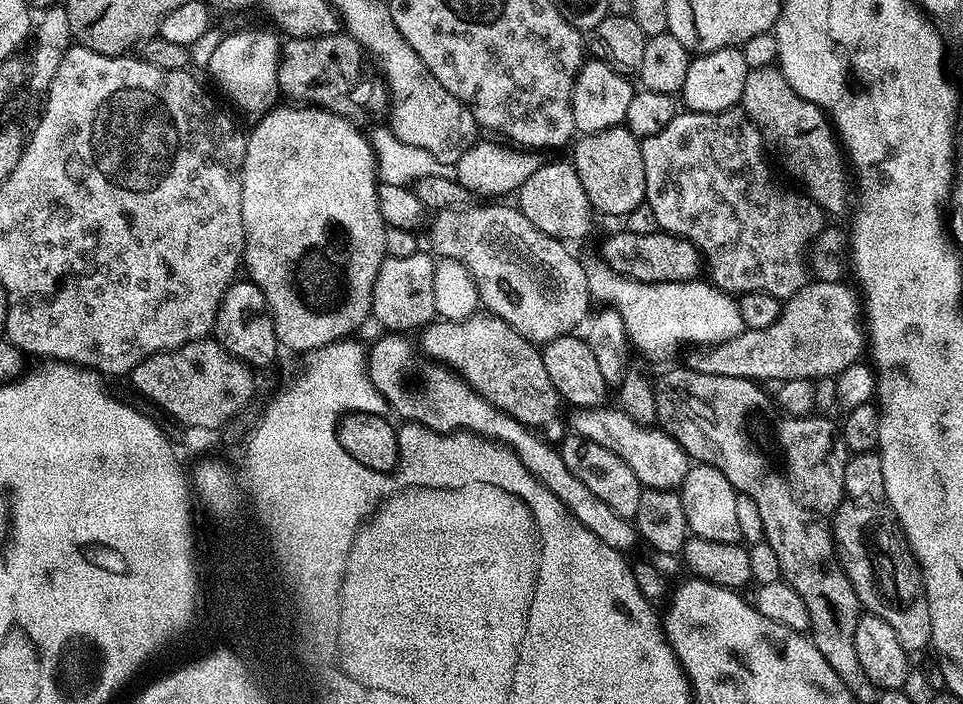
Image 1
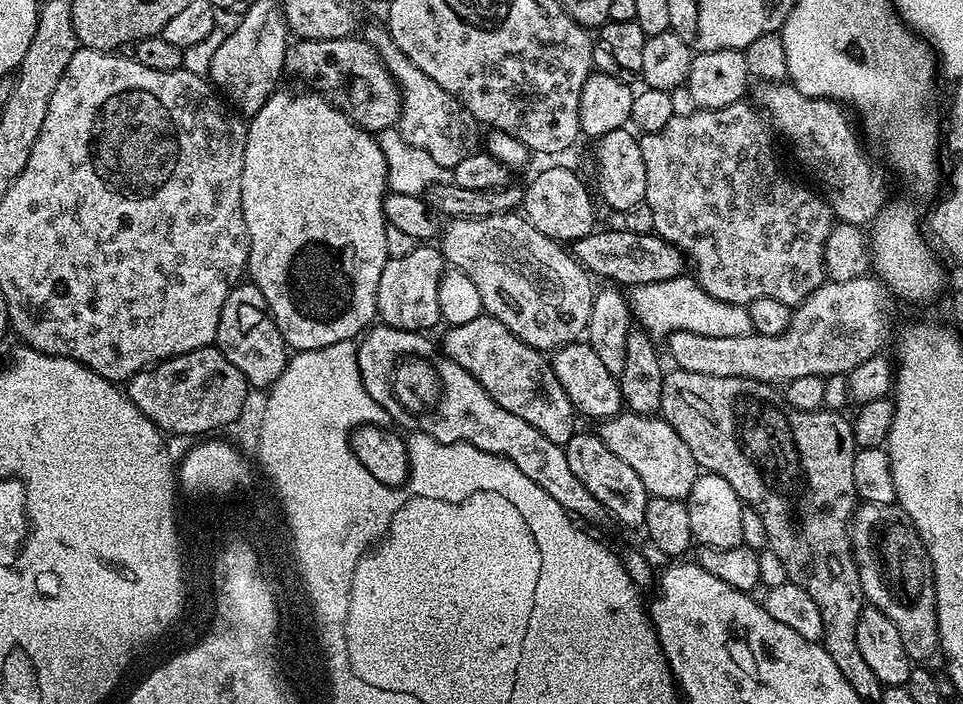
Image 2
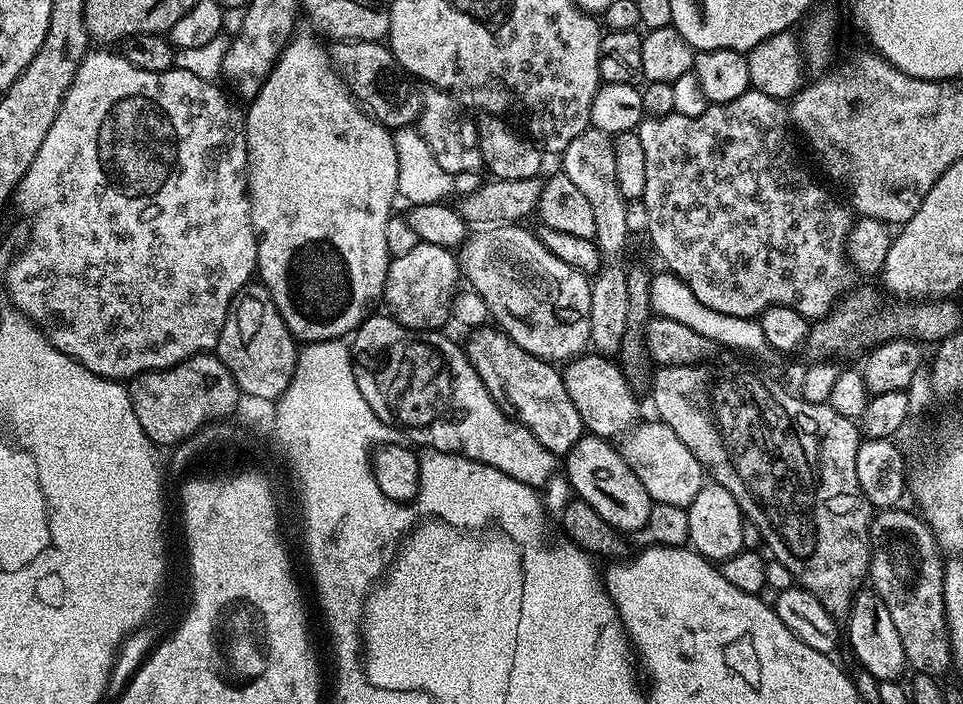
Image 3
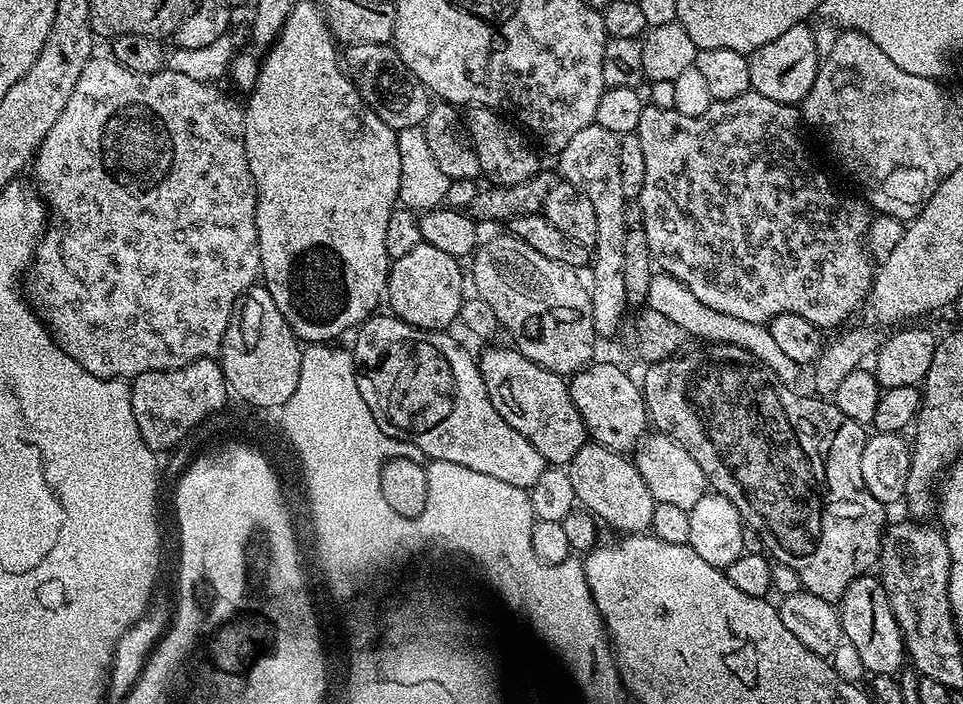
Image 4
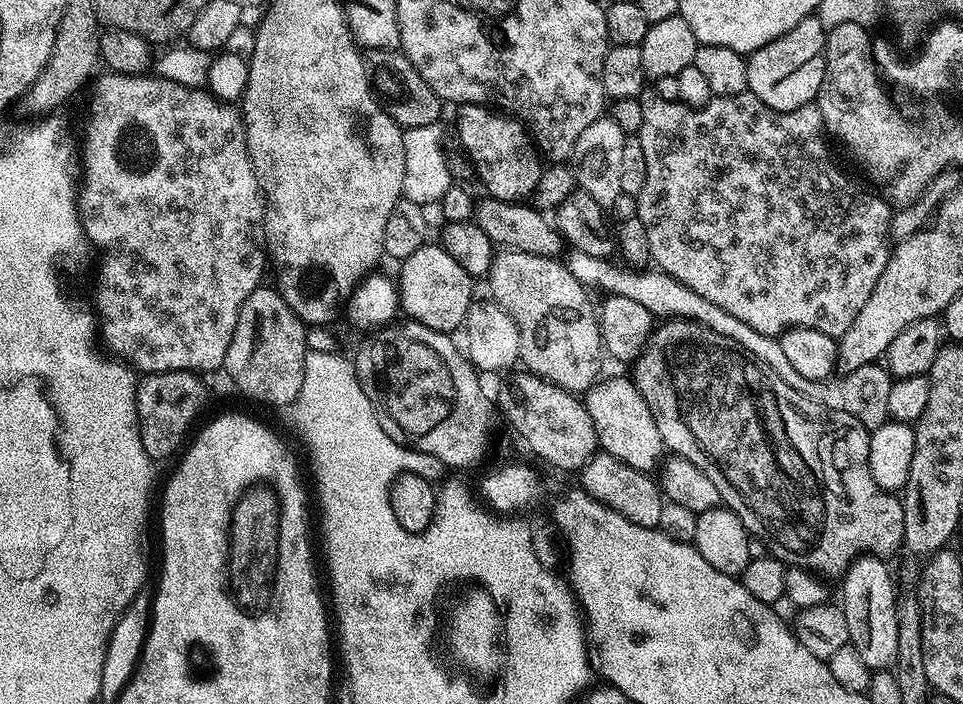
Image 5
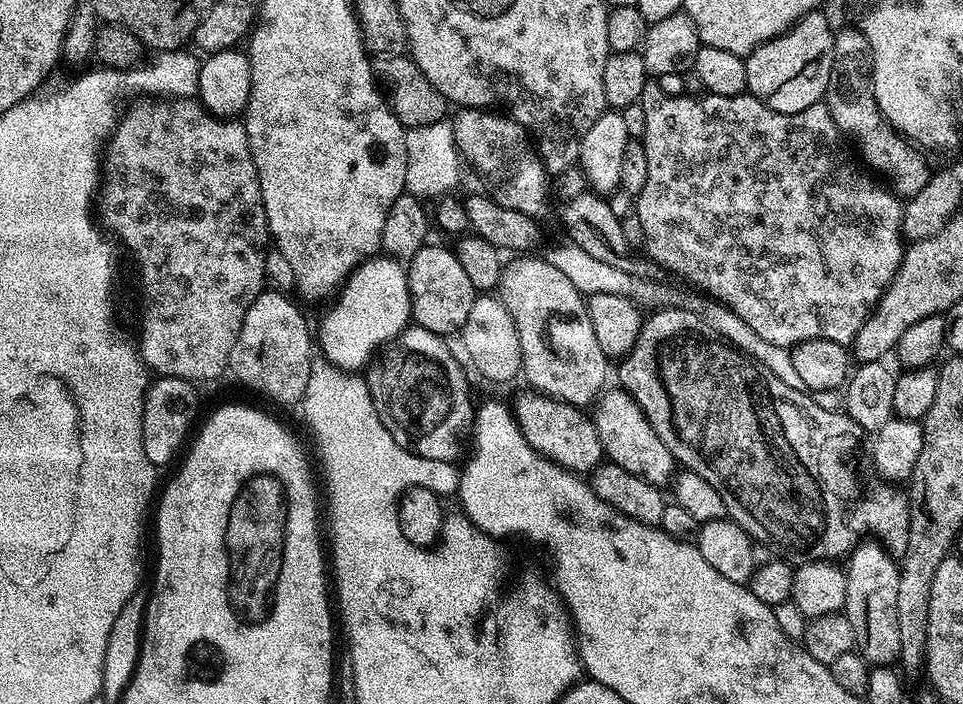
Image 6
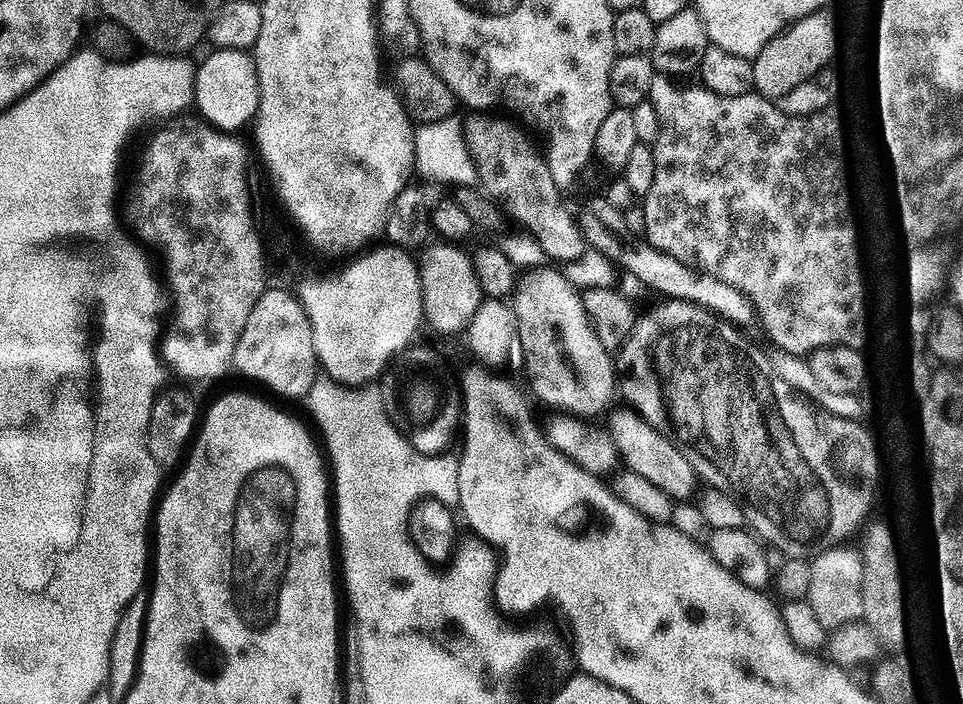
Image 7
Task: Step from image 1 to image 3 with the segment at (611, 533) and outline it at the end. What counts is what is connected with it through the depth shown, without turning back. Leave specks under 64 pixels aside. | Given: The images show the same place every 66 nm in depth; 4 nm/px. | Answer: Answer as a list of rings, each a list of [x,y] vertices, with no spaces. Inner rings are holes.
[[[369,315],[364,323],[356,329],[350,340],[352,350],[352,369],[354,370],[354,378],[358,382],[358,390],[362,394],[362,398],[366,398],[366,402],[370,406],[370,410],[374,410],[377,421],[383,422],[393,416],[402,427],[408,431],[408,436],[413,440],[411,443],[425,444],[423,447],[428,450],[435,449],[438,452],[459,452],[465,456],[469,456],[471,460],[477,460],[483,464],[488,464],[496,469],[497,473],[514,478],[518,482],[527,484],[533,490],[540,490],[540,487],[551,478],[555,472],[558,472],[558,457],[550,450],[546,450],[542,446],[542,442],[538,442],[538,438],[534,438],[532,430],[524,424],[519,424],[517,420],[507,416],[501,408],[494,402],[494,398],[490,398],[490,390],[486,390],[486,386],[482,382],[482,378],[478,378],[478,374],[474,370],[474,366],[469,362],[465,349],[460,348],[448,336],[443,336],[443,331],[434,332],[415,332],[412,328],[403,328],[398,321],[392,319],[391,315],[384,316]]]

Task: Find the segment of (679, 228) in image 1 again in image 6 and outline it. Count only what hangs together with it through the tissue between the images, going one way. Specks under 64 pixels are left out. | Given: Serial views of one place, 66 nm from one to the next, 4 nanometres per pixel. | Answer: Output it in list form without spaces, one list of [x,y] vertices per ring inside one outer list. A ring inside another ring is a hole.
[[[649,82],[642,90],[638,103],[642,106],[643,113],[646,116],[645,132],[642,137],[642,143],[646,150],[646,186],[642,186],[639,196],[635,197],[635,215],[641,219],[642,226],[645,227],[645,242],[643,247],[652,255],[652,260],[656,264],[661,264],[668,272],[673,272],[676,276],[681,276],[684,280],[689,280],[692,284],[697,284],[701,293],[707,294],[711,299],[720,301],[725,304],[734,314],[738,314],[738,318],[742,318],[742,322],[746,322],[746,326],[750,326],[750,330],[754,330],[754,334],[758,334],[758,338],[766,338],[766,342],[770,342],[774,346],[782,346],[791,349],[800,343],[801,340],[829,340],[835,344],[851,345],[853,337],[856,336],[860,327],[864,324],[864,320],[868,317],[868,313],[872,311],[874,305],[880,300],[881,294],[885,288],[896,276],[897,269],[900,268],[900,259],[904,257],[906,251],[905,245],[902,243],[902,233],[900,230],[900,218],[902,215],[902,204],[899,199],[887,187],[879,188],[872,180],[867,180],[864,176],[859,176],[852,168],[844,168],[844,164],[840,161],[840,156],[836,151],[839,150],[839,140],[842,140],[842,133],[837,128],[834,118],[830,114],[827,103],[821,102],[814,106],[806,106],[806,110],[798,110],[798,114],[778,114],[778,110],[770,110],[770,106],[763,104],[760,99],[751,94],[743,96],[714,96],[711,94],[701,95],[701,100],[695,100],[690,94],[680,96],[671,96],[666,94],[665,90],[656,82]]]

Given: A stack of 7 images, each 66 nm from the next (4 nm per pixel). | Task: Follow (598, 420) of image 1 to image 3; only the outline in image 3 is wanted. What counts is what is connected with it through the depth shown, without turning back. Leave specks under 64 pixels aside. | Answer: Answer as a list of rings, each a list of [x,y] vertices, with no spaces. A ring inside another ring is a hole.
[[[651,418],[643,424],[637,422],[623,433],[618,440],[618,451],[626,466],[638,474],[642,486],[646,486],[646,494],[657,504],[682,506],[687,508],[698,490],[702,490],[706,483],[704,467],[686,450],[686,442],[670,430],[670,426],[660,423],[659,419]]]

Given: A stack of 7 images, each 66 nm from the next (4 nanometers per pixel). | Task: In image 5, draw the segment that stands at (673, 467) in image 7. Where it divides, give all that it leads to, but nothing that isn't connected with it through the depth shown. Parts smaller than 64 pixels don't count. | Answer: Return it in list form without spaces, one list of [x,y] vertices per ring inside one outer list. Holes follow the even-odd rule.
[[[624,376],[604,379],[597,379],[582,396],[584,409],[590,414],[590,422],[594,422],[599,451],[610,453],[634,470],[651,473],[661,463],[666,449],[646,398],[637,390],[635,379],[627,380]]]

